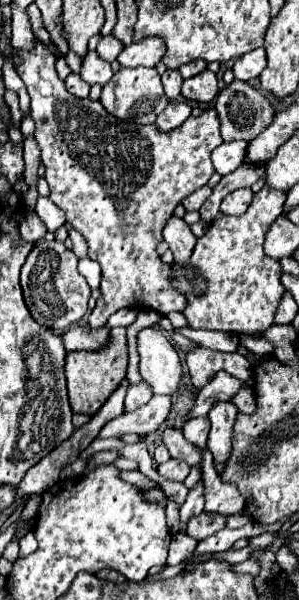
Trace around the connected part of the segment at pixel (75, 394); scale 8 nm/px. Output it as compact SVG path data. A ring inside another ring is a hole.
M113 328L113 336L107 348L99 352L69 352L65 364L67 388L69 388L69 402L73 412L83 414L97 414L99 408L107 402L111 392L119 388L127 374L127 328Z

